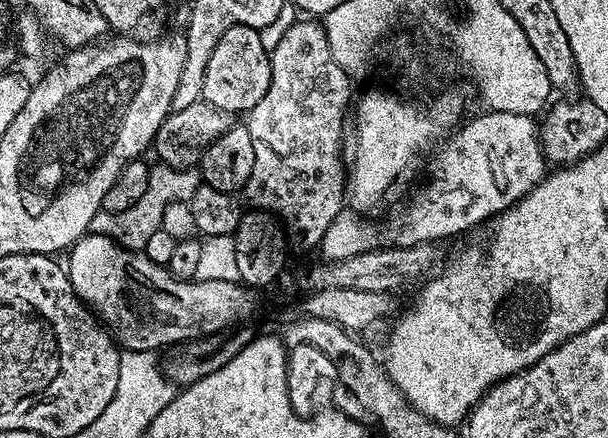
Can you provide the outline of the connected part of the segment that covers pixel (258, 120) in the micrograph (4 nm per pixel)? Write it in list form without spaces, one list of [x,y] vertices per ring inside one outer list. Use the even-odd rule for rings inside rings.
[[[311,18],[296,19],[295,24],[289,26],[288,32],[283,40],[277,43],[274,55],[271,57],[271,77],[269,78],[269,90],[265,90],[265,98],[261,98],[261,102],[257,102],[257,106],[253,106],[249,115],[246,117],[245,125],[252,135],[253,142],[253,170],[249,174],[248,182],[241,191],[244,201],[248,200],[248,205],[254,206],[256,209],[262,210],[272,217],[281,221],[282,231],[285,233],[286,239],[291,240],[299,248],[315,248],[318,249],[325,238],[325,230],[329,230],[329,226],[339,213],[345,208],[345,193],[349,188],[349,172],[343,168],[343,156],[345,160],[345,148],[343,152],[343,123],[348,123],[349,109],[353,104],[353,96],[351,100],[351,80],[352,77],[345,70],[341,70],[341,66],[337,66],[337,62],[333,60],[333,50],[329,50],[329,42],[325,38],[325,30],[322,23],[316,22]]]

